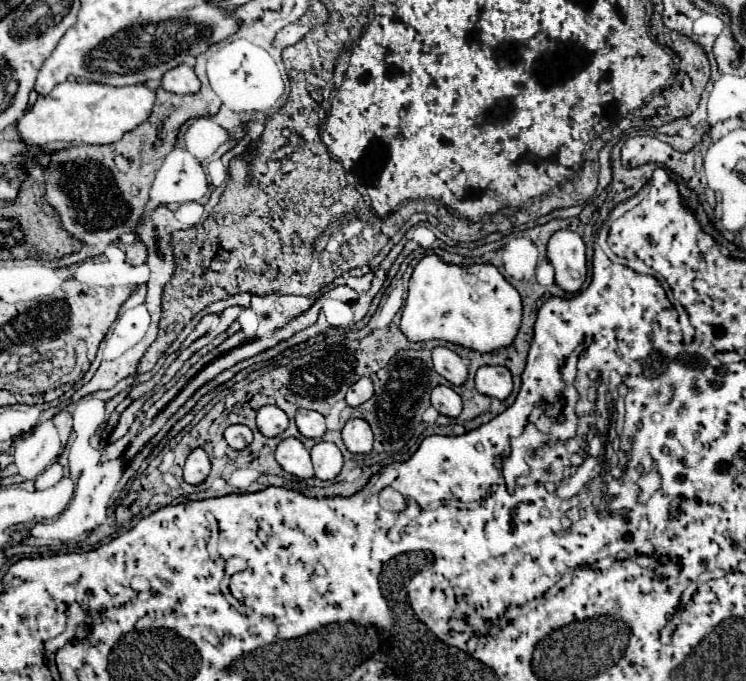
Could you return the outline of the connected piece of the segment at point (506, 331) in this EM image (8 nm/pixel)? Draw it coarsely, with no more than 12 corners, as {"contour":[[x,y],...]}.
{"contour":[[415,265],[411,341],[511,345],[519,293],[495,265]]}

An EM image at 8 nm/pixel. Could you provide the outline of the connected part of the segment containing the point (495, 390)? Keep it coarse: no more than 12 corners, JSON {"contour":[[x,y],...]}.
{"contour":[[501,365],[477,369],[475,387],[489,397],[507,399],[511,371]]}

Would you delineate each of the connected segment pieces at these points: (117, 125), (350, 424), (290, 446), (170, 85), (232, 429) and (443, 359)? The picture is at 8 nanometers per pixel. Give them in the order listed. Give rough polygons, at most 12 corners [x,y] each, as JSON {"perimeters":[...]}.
{"perimeters":[[[65,81],[17,121],[25,145],[115,143],[153,89]],[[349,419],[341,431],[351,453],[369,453],[373,433],[365,419]],[[297,437],[283,439],[275,459],[299,479],[313,477],[309,451]],[[179,65],[163,75],[165,91],[185,95],[199,91],[193,67]],[[229,425],[223,435],[233,449],[253,441],[247,425]],[[447,347],[433,349],[433,365],[451,385],[463,385],[467,367]]]}

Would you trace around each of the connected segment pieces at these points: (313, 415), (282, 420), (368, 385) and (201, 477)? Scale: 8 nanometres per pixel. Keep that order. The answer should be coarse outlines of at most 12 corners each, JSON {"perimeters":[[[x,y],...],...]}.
{"perimeters":[[[311,409],[295,415],[301,435],[319,439],[327,431],[325,417]],[[275,405],[257,411],[257,427],[267,437],[289,425],[285,411]],[[361,377],[349,387],[345,401],[357,407],[373,395],[369,377]],[[197,447],[187,457],[183,477],[197,485],[209,475],[207,453]]]}

